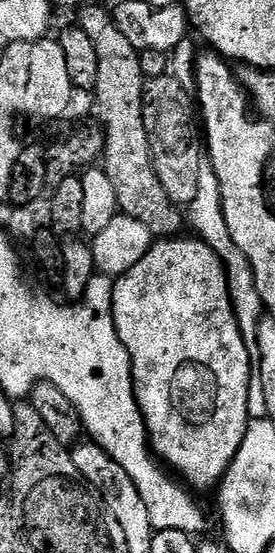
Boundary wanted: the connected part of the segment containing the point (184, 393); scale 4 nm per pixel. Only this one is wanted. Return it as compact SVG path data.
M178 235L168 239L154 240L153 246L121 277L113 282L113 318L115 327L119 331L119 339L123 339L123 347L127 347L129 358L133 364L133 389L137 392L137 405L141 409L141 414L145 420L145 430L149 433L150 446L158 458L190 490L213 489L216 490L225 479L225 473L231 467L237 452L241 449L241 444L245 438L245 433L249 429L250 415L247 411L247 399L249 398L249 384L251 383L251 359L247 351L247 343L243 343L243 335L239 331L239 323L235 319L235 311L231 303L229 294L229 284L225 274L225 264L207 247L207 243L196 236Z

